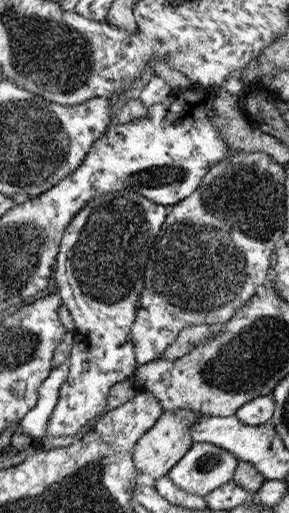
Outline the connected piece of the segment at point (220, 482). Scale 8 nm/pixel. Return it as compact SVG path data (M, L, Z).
M192 443L187 454L169 471L171 482L186 493L197 497L205 497L219 487L232 482L235 470L240 462L221 447L212 443Z

